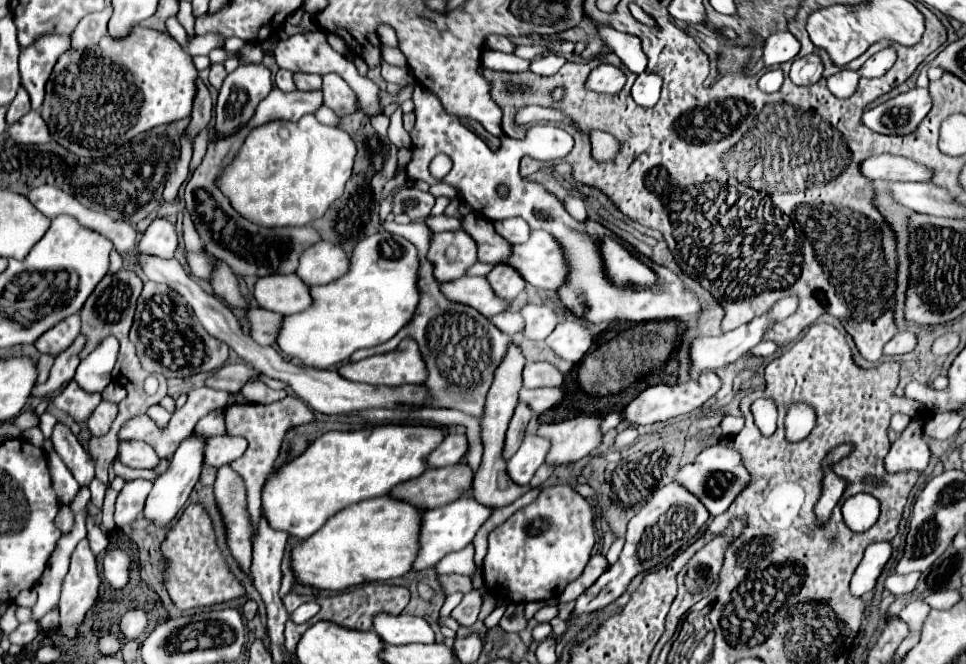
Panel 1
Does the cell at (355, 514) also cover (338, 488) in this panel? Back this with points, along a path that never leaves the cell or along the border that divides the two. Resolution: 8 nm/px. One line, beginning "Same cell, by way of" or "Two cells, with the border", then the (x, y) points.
Two cells, with the border (303, 540), (321, 531), (322, 527), (325, 527), (325, 524), (334, 515), (338, 514), (338, 511), (343, 511), (346, 507), (358, 501), (391, 494)

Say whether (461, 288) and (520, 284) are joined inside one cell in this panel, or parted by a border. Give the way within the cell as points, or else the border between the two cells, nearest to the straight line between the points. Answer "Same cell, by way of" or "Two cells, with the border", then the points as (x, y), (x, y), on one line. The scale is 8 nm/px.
Two cells, with the border (486, 277), (496, 295), (502, 296), (502, 299), (513, 299)

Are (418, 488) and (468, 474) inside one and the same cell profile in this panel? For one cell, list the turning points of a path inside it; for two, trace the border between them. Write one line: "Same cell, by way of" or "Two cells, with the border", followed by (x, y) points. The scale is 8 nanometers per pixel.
Same cell, by way of (443, 489)

